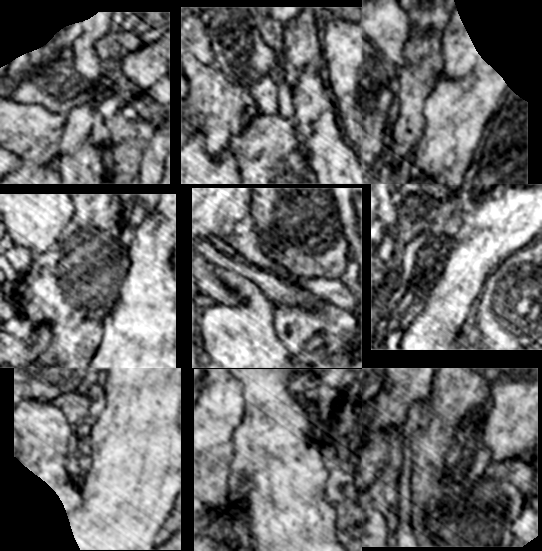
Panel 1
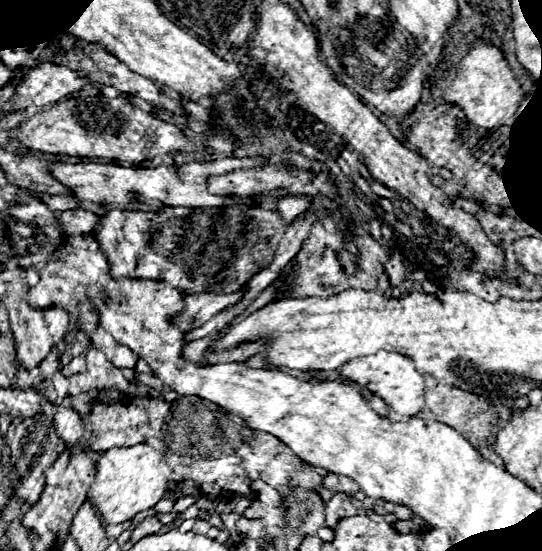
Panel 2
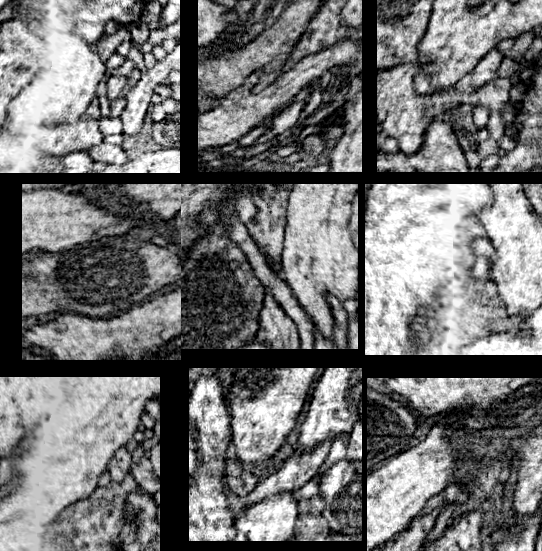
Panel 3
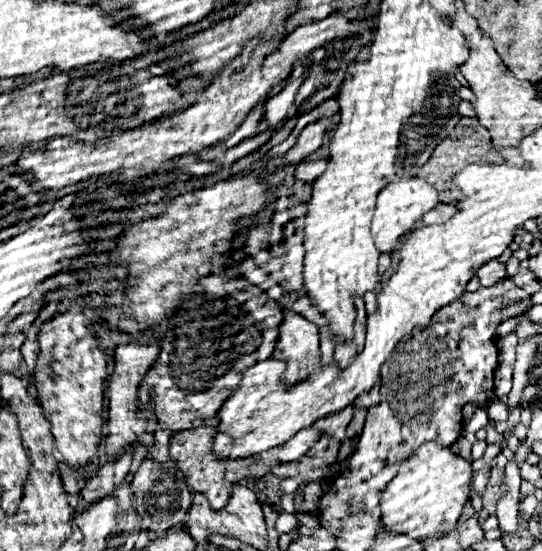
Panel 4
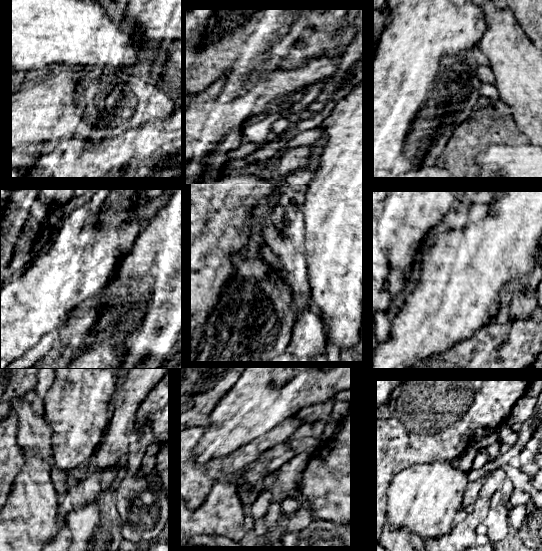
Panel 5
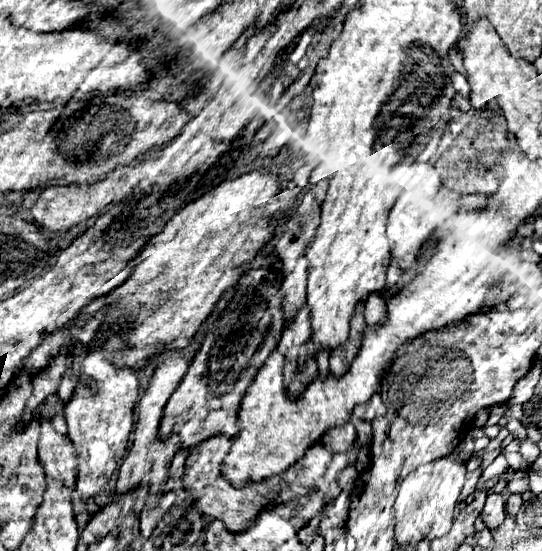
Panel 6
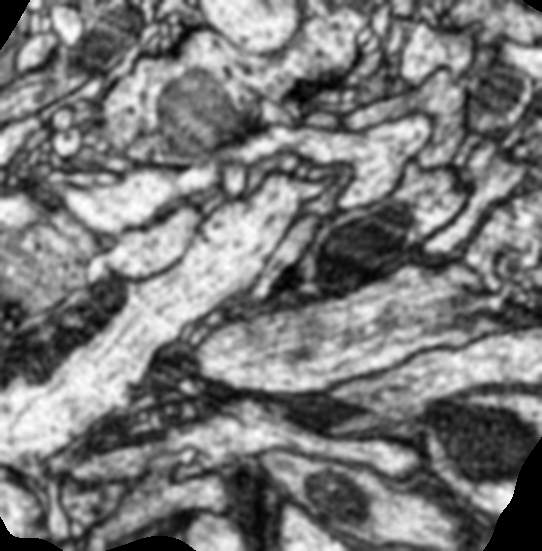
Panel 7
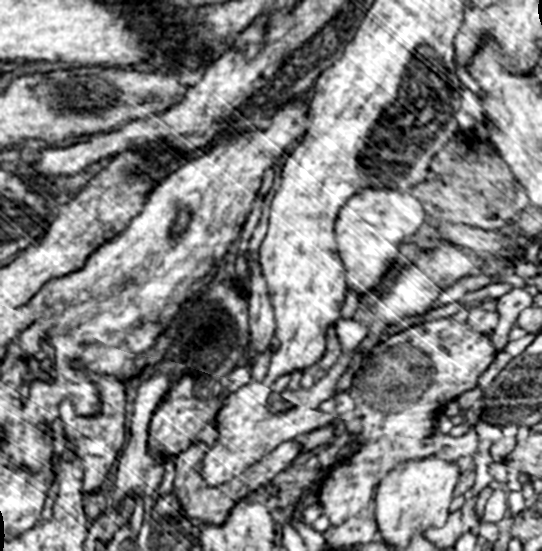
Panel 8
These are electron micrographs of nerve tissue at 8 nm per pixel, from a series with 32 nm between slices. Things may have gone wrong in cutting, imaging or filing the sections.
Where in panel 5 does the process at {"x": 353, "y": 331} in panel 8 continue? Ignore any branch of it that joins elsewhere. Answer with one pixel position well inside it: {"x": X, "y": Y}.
{"x": 383, "y": 324}

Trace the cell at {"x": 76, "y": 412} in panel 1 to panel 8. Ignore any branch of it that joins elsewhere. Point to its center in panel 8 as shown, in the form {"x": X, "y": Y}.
{"x": 531, "y": 319}

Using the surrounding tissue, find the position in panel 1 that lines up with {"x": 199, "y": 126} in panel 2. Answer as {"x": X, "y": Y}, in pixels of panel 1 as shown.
{"x": 387, "y": 170}

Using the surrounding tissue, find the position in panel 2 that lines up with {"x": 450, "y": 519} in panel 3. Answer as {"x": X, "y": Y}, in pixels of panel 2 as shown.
{"x": 162, "y": 115}

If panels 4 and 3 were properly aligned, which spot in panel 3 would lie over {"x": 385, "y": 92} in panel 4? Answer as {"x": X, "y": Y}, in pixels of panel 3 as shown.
{"x": 383, "y": 282}

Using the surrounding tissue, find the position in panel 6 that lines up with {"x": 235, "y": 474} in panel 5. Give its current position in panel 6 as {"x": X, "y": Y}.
{"x": 286, "y": 505}

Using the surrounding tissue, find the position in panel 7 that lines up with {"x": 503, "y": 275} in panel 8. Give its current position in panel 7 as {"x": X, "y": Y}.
{"x": 62, "y": 175}

